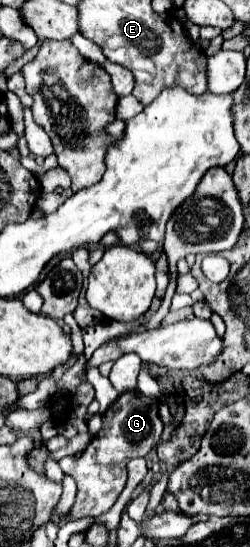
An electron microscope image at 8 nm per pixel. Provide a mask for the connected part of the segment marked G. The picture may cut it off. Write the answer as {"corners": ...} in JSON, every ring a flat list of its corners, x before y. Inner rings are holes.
{"corners":[[140,391,122,393,102,415,102,421,102,431,92,437,80,459,62,457,58,461,62,471,70,473,78,485,76,503,70,509,72,521,86,515,98,517,106,513,116,503,126,485,126,461,148,455,158,445,164,429,158,419,158,401,154,397,142,395]]}

